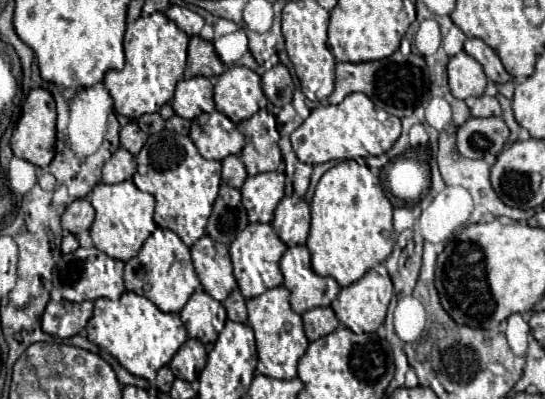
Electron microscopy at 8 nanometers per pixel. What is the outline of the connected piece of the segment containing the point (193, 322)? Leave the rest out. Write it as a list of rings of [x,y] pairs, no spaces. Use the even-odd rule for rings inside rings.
[[[197,289],[181,309],[181,319],[189,337],[211,345],[211,341],[215,341],[223,329],[227,315],[223,313],[223,305],[219,301],[215,301],[203,289]]]

